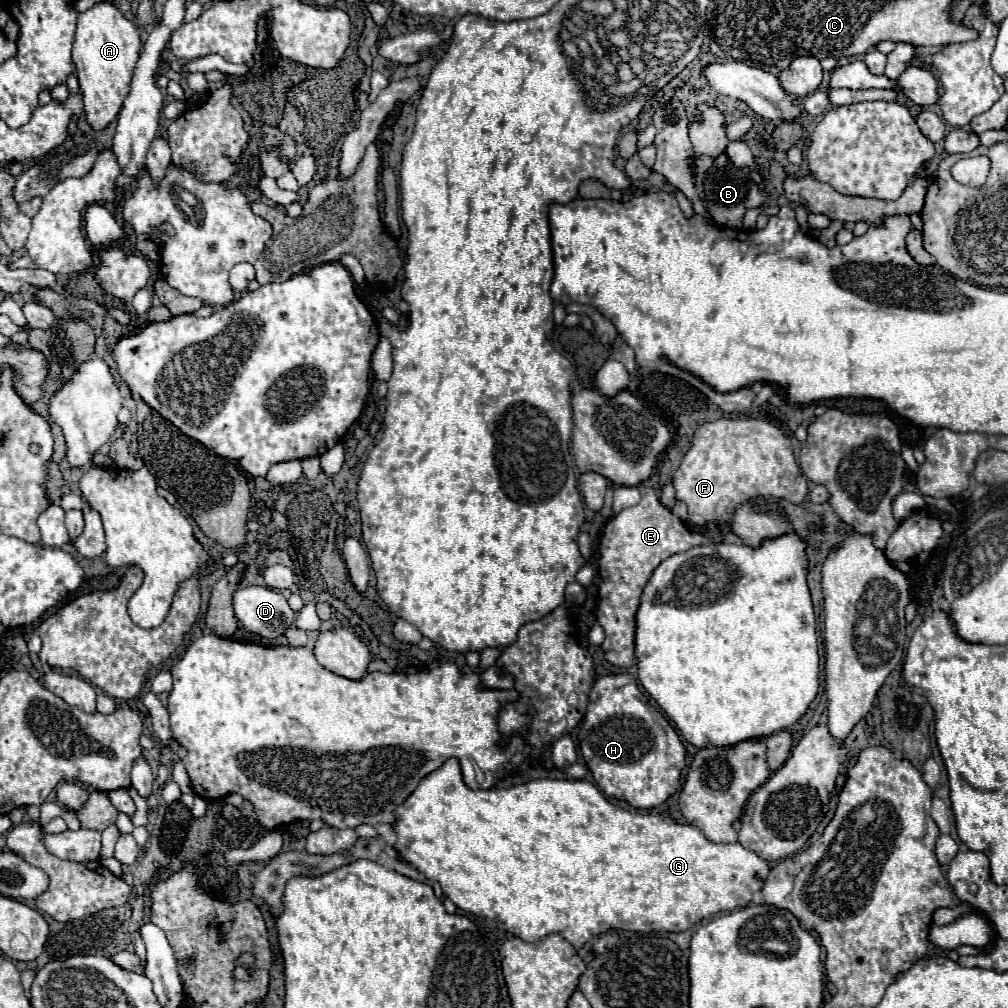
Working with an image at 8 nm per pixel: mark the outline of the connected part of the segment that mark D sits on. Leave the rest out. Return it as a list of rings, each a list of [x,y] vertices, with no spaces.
[[[262,586],[238,588],[234,594],[234,612],[246,630],[262,638],[282,636],[296,620],[296,612],[288,606],[286,598]]]

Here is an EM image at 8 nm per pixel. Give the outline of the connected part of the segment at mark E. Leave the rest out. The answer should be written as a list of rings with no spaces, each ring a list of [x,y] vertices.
[[[654,488],[642,490],[642,500],[636,506],[624,508],[604,528],[600,538],[600,584],[598,584],[598,610],[596,622],[604,628],[604,658],[620,668],[636,664],[634,654],[634,632],[636,632],[636,610],[640,604],[642,588],[652,576],[654,568],[672,554],[686,552],[702,544],[702,534],[690,532],[684,522],[674,516],[666,506],[660,504]]]

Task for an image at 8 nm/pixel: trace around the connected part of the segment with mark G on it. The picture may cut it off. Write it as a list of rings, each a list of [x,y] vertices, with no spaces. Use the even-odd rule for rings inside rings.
[[[450,758],[438,770],[430,772],[430,776],[422,778],[418,788],[394,810],[396,822],[392,824],[398,842],[394,844],[400,860],[414,866],[428,880],[440,882],[444,894],[464,912],[470,912],[478,918],[490,920],[500,930],[510,932],[526,942],[538,942],[548,934],[562,934],[576,950],[580,950],[590,938],[610,932],[610,930],[632,930],[632,932],[684,932],[698,924],[700,920],[734,910],[738,906],[746,906],[752,900],[752,894],[758,892],[770,872],[766,860],[746,850],[740,842],[734,844],[714,844],[710,842],[696,826],[678,824],[666,814],[640,814],[636,810],[618,808],[604,798],[604,794],[588,780],[530,780],[524,784],[514,784],[508,788],[490,788],[490,790],[472,790],[462,780],[460,762]]]

